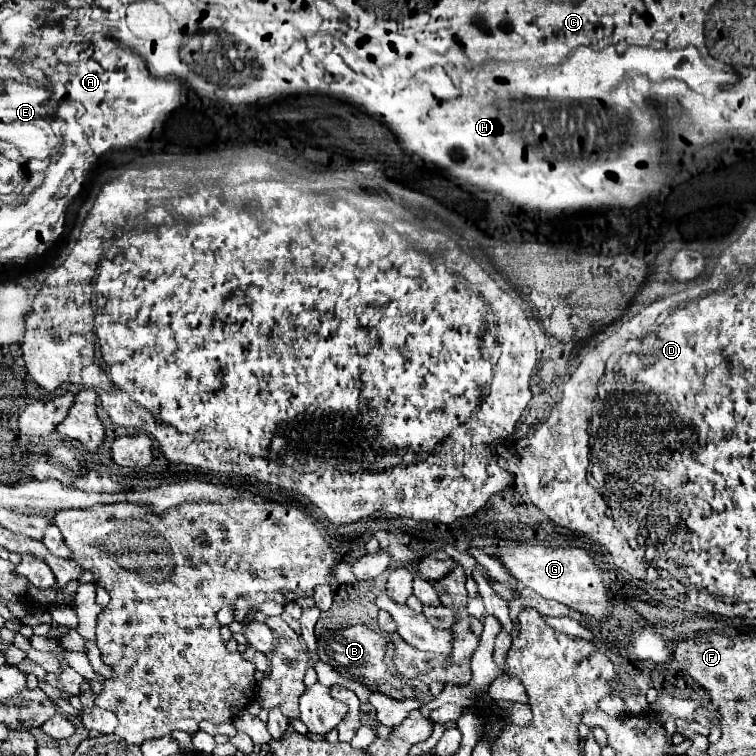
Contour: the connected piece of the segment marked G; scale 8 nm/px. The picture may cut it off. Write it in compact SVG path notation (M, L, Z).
M520 544L504 552L500 556L500 562L508 568L512 578L532 588L542 598L562 602L568 608L580 614L590 614L596 620L602 620L610 614L612 604L606 596L606 586L602 582L602 576L590 553L582 548L572 548L572 546L570 548L544 548L544 546Z

